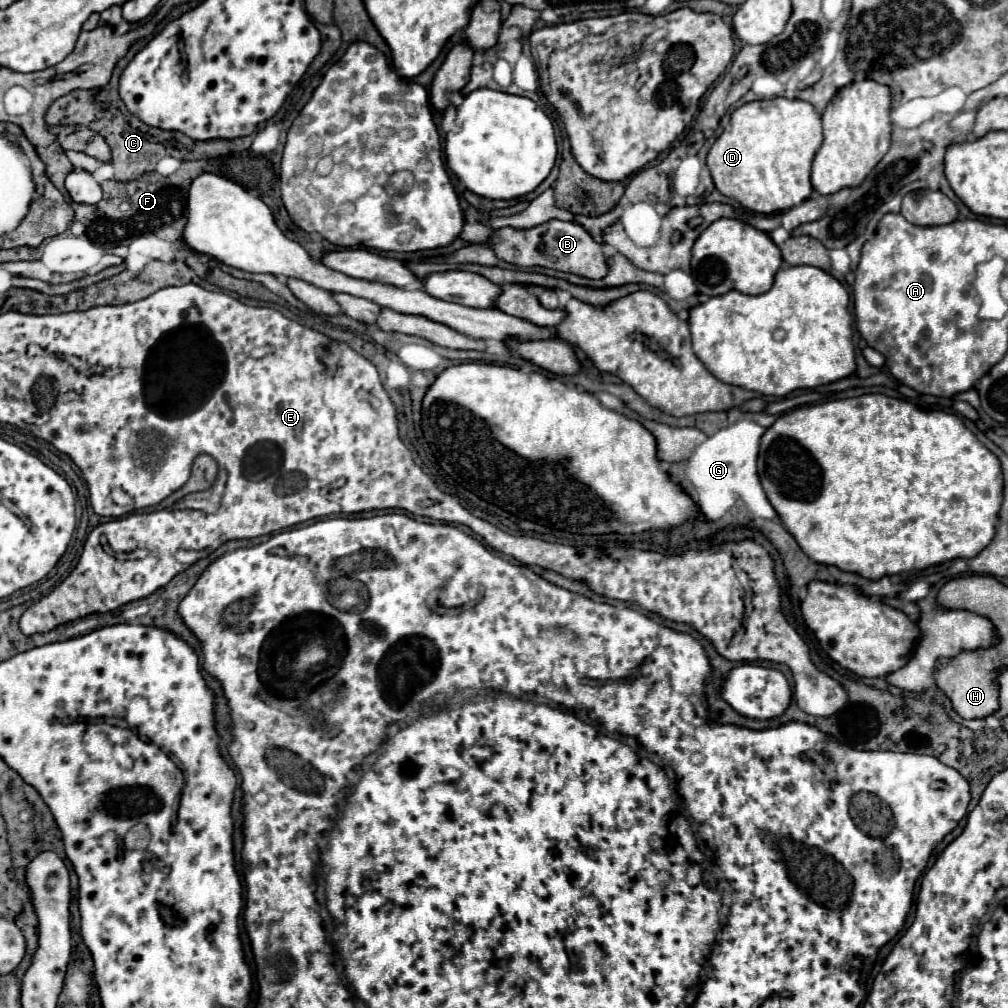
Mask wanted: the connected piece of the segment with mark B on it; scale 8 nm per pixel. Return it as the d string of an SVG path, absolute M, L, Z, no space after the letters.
M552 219L552 221L546 221L532 229L502 227L490 235L488 245L498 255L498 259L520 265L520 267L540 265L540 267L548 267L548 269L556 269L556 271L582 275L588 279L602 279L608 273L606 255L602 251L602 241L594 239L578 223L572 223L572 221Z

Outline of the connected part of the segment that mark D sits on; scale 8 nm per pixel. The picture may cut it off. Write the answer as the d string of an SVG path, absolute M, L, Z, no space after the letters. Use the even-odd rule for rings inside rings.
M774 97L738 107L724 133L708 153L708 169L716 189L750 211L774 213L790 209L812 195L810 167L822 145L820 113L808 101Z

